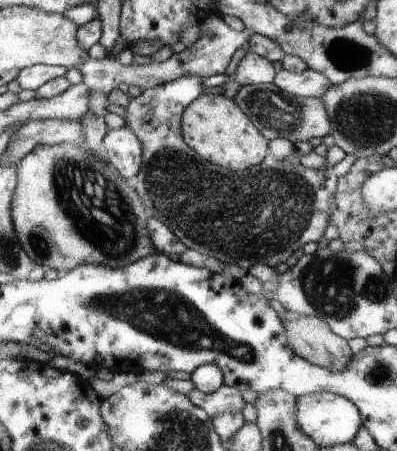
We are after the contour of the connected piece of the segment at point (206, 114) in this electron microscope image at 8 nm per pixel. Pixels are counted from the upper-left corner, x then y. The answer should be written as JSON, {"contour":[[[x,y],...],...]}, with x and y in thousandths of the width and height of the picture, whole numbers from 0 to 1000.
{"contour":[[[504,208],[463,244],[456,293],[474,326],[511,357],[607,381],[652,364],[678,341],[673,310],[584,217],[559,208]]]}

